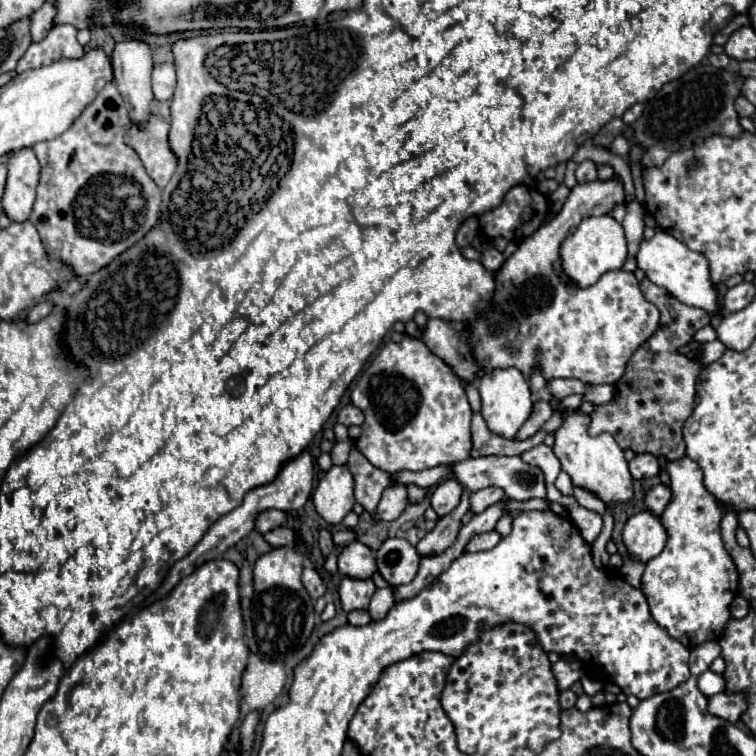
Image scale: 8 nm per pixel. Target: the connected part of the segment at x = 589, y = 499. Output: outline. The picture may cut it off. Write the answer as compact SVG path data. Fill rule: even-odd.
M574 488L574 498L582 508L588 508L588 510L600 514L600 516L606 512L606 504L600 502L600 498L596 498L594 494L590 494L590 492L582 490L582 488Z

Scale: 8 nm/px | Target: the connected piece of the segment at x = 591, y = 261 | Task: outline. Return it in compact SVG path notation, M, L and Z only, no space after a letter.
M590 216L584 218L578 228L562 242L560 256L564 262L564 272L570 280L578 286L592 286L604 272L622 268L628 252L626 252L626 238L624 228L612 216Z

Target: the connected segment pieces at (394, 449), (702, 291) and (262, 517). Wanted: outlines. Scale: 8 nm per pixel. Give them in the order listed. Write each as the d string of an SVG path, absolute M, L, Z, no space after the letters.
M404 336L402 342L384 344L358 376L352 390L352 404L366 416L366 430L362 426L356 448L370 464L388 474L398 470L418 472L470 458L472 408L462 382L452 368L418 338Z
M656 230L656 234L650 240L642 240L636 260L638 260L638 268L642 268L654 284L666 288L668 294L680 300L682 304L702 308L712 316L716 316L722 310L718 300L718 290L710 278L708 260L700 252L688 250L688 246L672 238L668 232Z
M264 510L264 512L258 514L254 530L258 530L260 534L266 534L268 530L280 526L284 520L286 520L286 514L284 512L280 512L280 510Z

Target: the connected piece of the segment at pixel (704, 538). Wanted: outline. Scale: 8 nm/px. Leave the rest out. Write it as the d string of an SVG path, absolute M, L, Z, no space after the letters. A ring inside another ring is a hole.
M684 456L668 464L668 474L670 474L670 480L672 480L670 486L674 492L674 498L668 504L668 510L664 510L662 514L664 528L668 530L668 544L656 558L648 560L648 568L644 570L644 576L642 576L642 592L650 604L652 618L660 626L664 626L672 638L680 640L688 648L694 648L706 640L718 640L722 636L724 626L730 620L730 602L740 590L738 572L720 536L720 522L724 514L728 512L728 506L722 504L712 494L708 494L708 490L702 484L700 466L692 462L688 456Z

